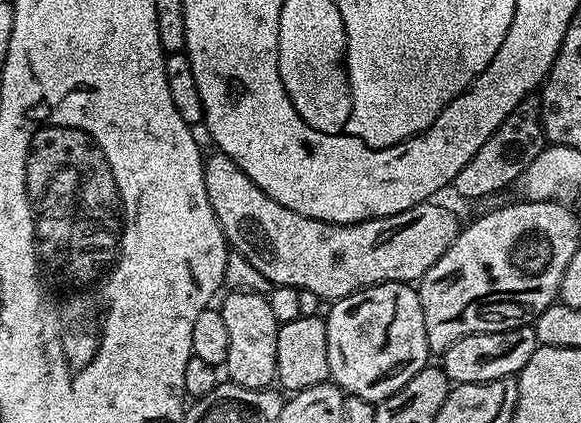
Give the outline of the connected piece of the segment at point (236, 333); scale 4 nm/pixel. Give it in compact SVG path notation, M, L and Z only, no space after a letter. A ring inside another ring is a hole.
M232 289L221 303L225 329L229 331L229 356L225 371L234 385L246 390L266 390L276 381L277 332L280 323L273 316L270 300L253 291Z

